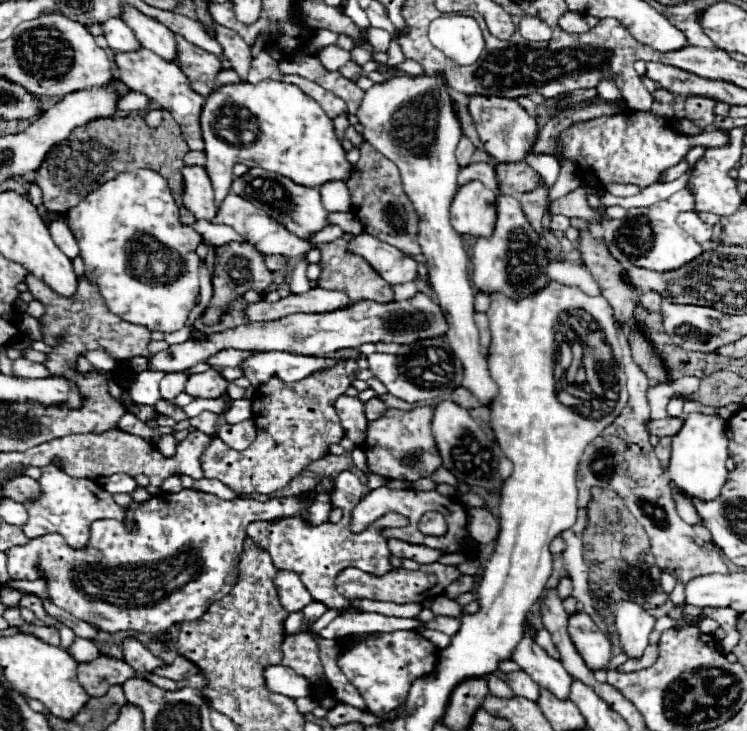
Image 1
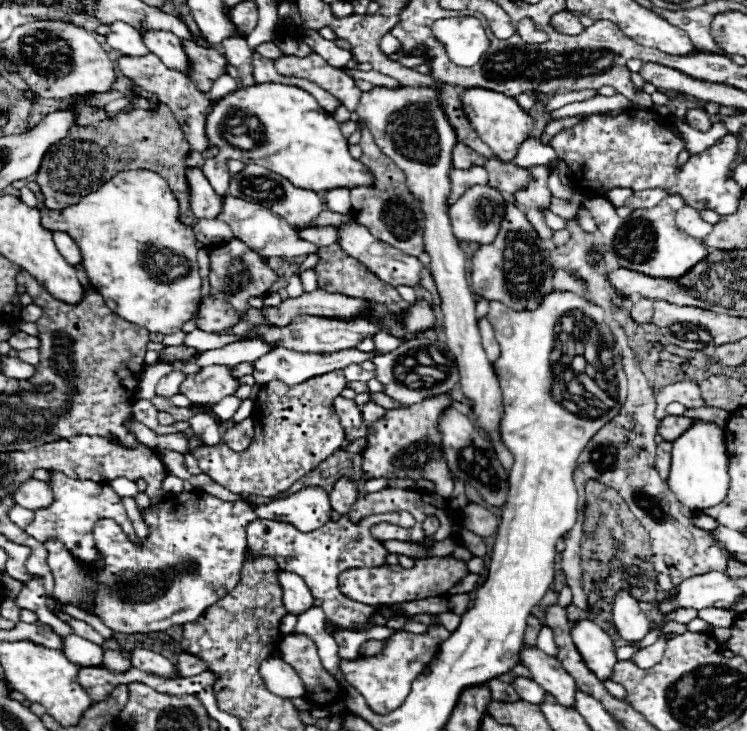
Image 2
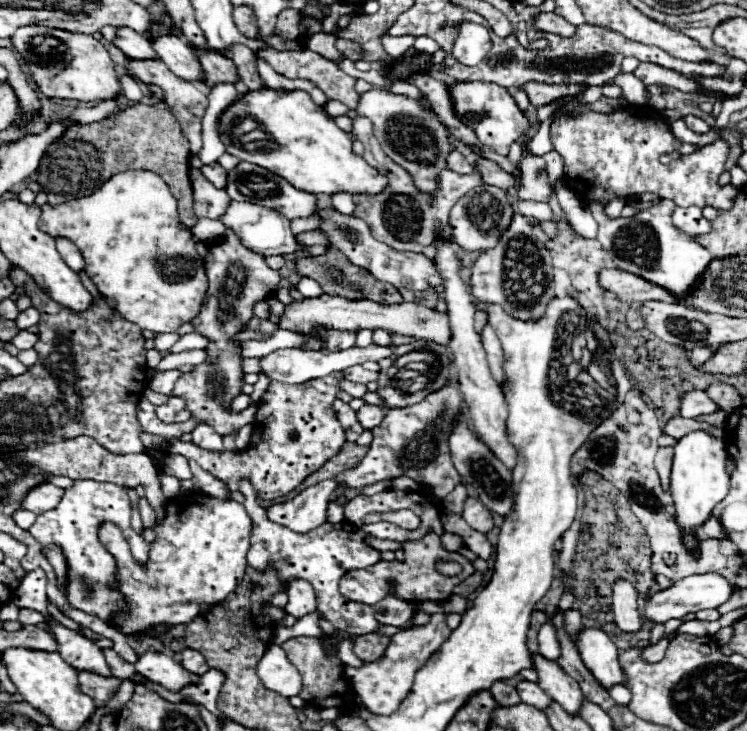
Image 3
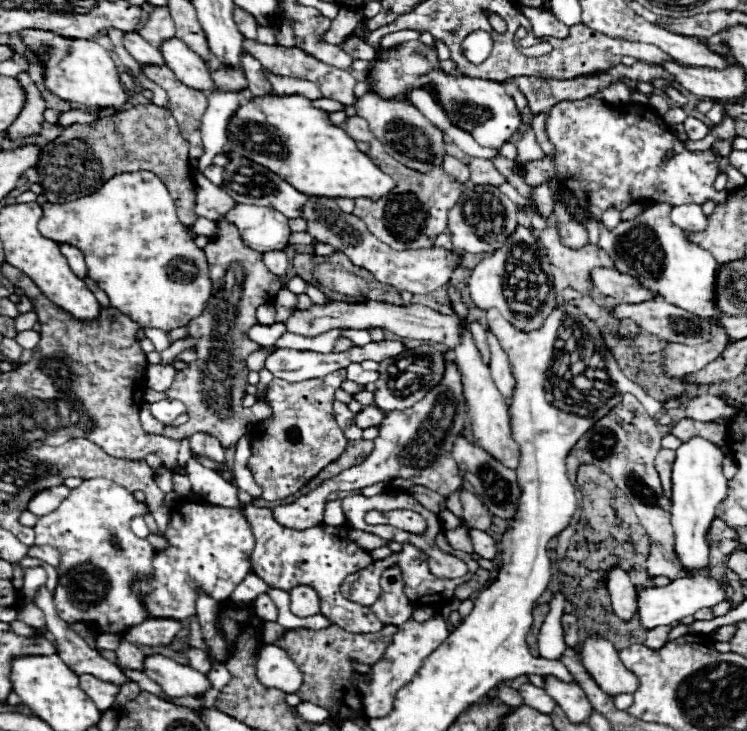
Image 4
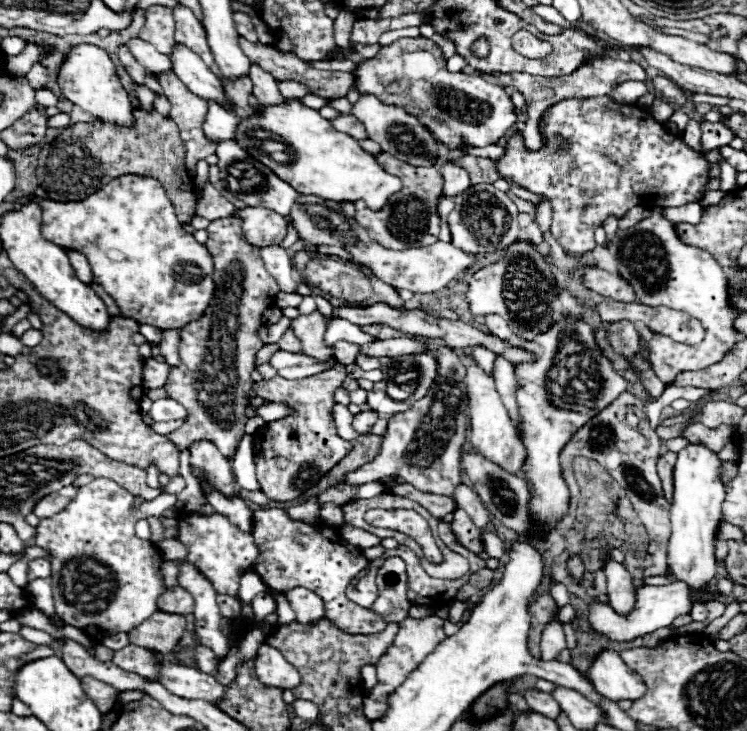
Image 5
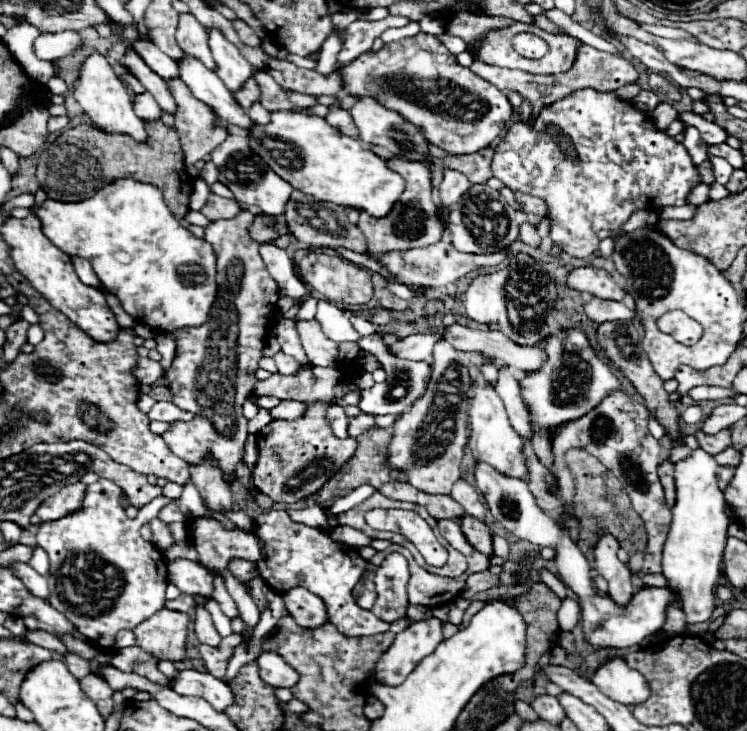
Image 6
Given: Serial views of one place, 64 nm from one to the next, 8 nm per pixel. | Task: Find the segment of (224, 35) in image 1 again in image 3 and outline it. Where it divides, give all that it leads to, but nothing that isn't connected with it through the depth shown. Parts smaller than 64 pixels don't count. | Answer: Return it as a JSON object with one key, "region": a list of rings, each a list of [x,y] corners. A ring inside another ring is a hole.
{"region":[[[232,44],[230,46],[230,54],[232,60],[238,68],[238,74],[242,76],[242,82],[250,88],[250,90],[262,90],[266,88],[258,76],[258,68],[256,68],[256,54],[244,46],[244,44]]]}

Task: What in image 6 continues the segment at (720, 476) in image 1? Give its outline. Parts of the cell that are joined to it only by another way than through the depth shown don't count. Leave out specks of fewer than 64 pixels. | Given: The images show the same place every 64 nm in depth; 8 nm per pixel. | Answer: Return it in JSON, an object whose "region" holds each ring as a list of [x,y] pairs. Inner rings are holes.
{"region":[[[702,448],[692,450],[692,456],[678,462],[674,466],[674,478],[676,478],[676,504],[672,508],[672,528],[668,532],[668,538],[664,542],[664,554],[662,554],[662,574],[668,582],[668,588],[678,590],[682,600],[680,600],[680,610],[686,614],[686,624],[700,624],[706,622],[716,608],[716,584],[720,578],[722,570],[722,552],[726,544],[726,532],[728,532],[728,516],[724,512],[724,494],[718,490],[716,484],[716,470],[718,464],[714,456],[704,452]]]}

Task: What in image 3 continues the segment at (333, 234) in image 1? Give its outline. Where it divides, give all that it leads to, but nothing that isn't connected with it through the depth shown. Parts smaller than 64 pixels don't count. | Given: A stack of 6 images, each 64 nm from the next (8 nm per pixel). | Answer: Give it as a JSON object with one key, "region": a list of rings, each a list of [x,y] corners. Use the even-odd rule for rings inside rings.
{"region":[[[316,230],[296,234],[296,242],[298,242],[298,244],[304,244],[304,246],[312,246],[312,244],[328,244],[326,236],[324,236],[322,232],[316,232]]]}

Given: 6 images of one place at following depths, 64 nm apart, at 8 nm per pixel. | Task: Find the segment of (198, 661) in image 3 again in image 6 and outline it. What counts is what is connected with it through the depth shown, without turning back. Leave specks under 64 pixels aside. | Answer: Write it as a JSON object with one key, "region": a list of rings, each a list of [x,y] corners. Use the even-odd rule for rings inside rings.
{"region":[[[230,634],[226,638],[222,638],[222,642],[214,648],[214,646],[206,646],[202,644],[200,646],[200,656],[204,660],[204,666],[208,668],[208,672],[214,676],[214,678],[224,678],[226,674],[226,666],[228,666],[228,660],[232,658],[234,654],[234,648],[242,642],[240,640],[242,636],[240,634]]]}

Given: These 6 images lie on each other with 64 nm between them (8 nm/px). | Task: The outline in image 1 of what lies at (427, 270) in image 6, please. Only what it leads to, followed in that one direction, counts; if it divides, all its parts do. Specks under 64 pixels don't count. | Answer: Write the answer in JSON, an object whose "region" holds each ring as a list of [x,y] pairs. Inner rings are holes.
{"region":[[[354,234],[350,244],[350,252],[362,256],[390,286],[412,282],[418,278],[418,262],[410,256],[402,254],[398,248],[366,234]]]}

